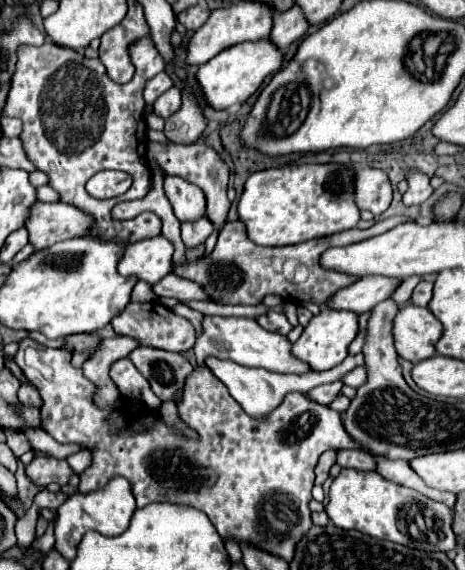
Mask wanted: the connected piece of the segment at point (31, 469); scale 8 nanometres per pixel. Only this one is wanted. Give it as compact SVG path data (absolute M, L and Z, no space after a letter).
M35 456L33 462L27 464L25 468L27 468L27 476L37 486L47 486L51 482L65 486L75 474L73 468L67 464L67 460L57 460L57 458L47 458L47 456Z

